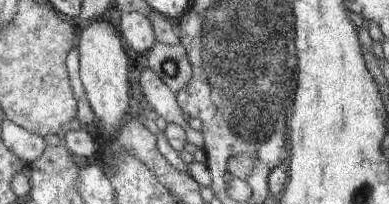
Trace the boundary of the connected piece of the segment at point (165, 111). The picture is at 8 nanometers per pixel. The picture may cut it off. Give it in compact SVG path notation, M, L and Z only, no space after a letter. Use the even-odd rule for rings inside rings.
M151 69L140 74L140 88L142 88L143 102L147 102L153 111L158 113L166 123L180 126L186 132L187 142L204 149L204 140L201 132L190 127L188 118L180 109L175 93Z

